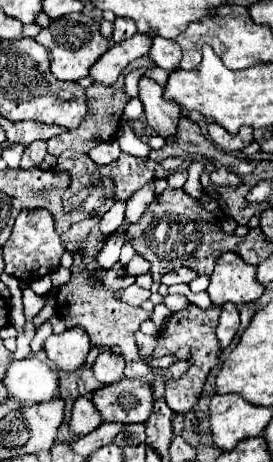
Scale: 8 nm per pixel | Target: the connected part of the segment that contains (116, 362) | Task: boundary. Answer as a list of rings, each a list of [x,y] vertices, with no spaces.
[[[110,350],[100,352],[100,356],[96,358],[94,366],[92,366],[94,376],[102,382],[102,384],[112,384],[124,378],[124,358],[120,354],[114,354]]]

